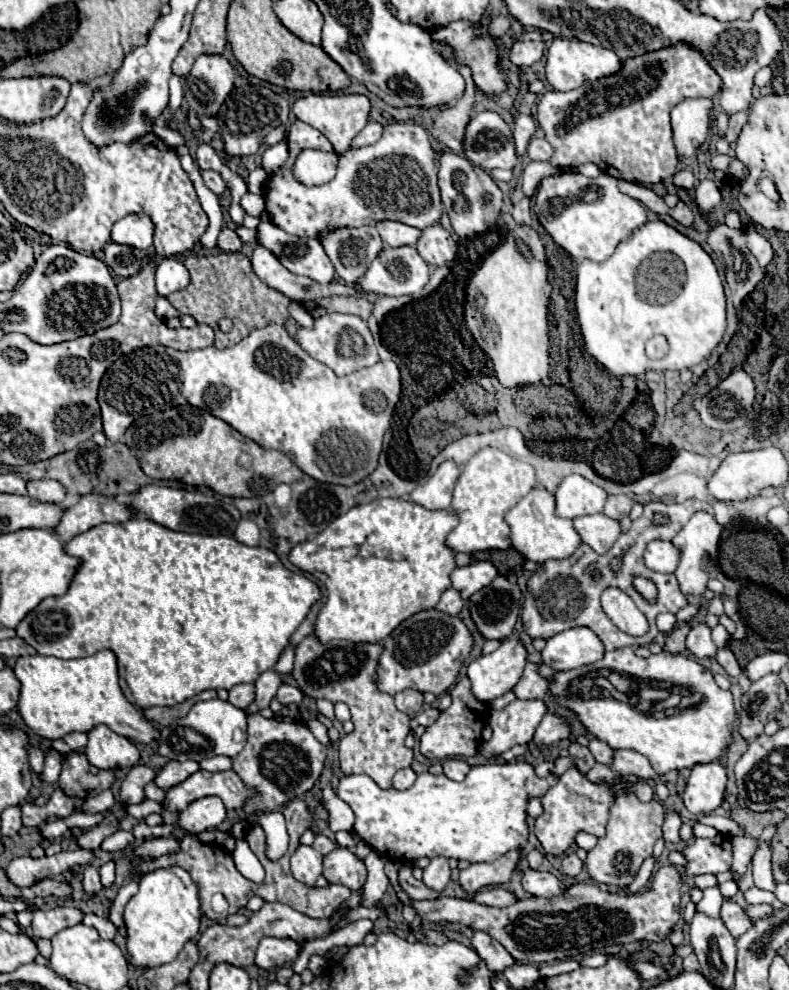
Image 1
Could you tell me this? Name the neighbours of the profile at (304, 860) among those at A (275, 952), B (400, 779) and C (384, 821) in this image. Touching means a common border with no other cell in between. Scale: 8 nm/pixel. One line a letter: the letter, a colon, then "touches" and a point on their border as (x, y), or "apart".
A: apart
B: apart
C: apart

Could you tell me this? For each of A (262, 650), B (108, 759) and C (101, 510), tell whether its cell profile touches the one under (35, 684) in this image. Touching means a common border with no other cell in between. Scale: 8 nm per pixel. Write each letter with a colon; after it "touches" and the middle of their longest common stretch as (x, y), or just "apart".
A: touches (92, 655)
B: touches (113, 731)
C: apart

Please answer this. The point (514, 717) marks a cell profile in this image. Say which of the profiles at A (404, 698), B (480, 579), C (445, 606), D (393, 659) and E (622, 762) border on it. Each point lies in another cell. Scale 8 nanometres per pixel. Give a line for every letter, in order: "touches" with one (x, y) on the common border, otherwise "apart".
A: apart
B: apart
C: apart
D: apart
E: apart

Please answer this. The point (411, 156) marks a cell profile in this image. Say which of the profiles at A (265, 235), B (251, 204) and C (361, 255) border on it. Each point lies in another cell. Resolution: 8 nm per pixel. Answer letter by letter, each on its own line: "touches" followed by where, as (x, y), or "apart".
A: touches (292, 233)
B: touches (264, 203)
C: touches (344, 227)

